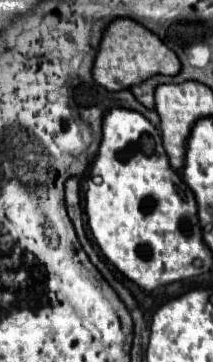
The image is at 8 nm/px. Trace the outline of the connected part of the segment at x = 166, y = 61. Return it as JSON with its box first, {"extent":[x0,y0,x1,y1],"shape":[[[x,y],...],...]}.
{"extent":[94,19,180,91],"shape":[[[116,19],[106,29],[94,61],[94,81],[108,91],[122,91],[144,83],[152,75],[178,75],[180,59],[152,31],[132,19]]]}

